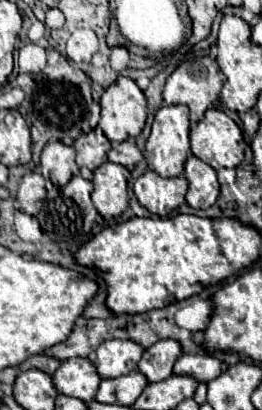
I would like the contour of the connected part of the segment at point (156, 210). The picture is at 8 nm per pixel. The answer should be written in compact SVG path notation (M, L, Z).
M148 170L134 182L134 194L138 202L156 216L166 218L176 210L186 196L188 180L184 176L162 178L156 172Z

